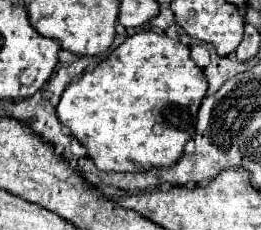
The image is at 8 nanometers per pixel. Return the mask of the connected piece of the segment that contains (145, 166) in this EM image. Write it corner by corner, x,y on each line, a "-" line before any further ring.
141,30
129,36
93,72
85,72
71,82
61,96
57,116
65,128
87,148
89,158
99,170
147,172
151,168
171,168
183,154
187,140
195,134
197,110
207,94
207,78
191,60
189,48
165,32

